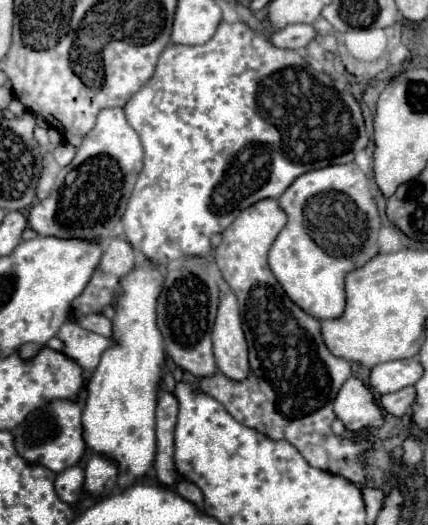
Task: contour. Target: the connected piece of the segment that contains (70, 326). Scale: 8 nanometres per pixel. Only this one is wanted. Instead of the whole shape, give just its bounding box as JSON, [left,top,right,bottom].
[57,320,115,380]

